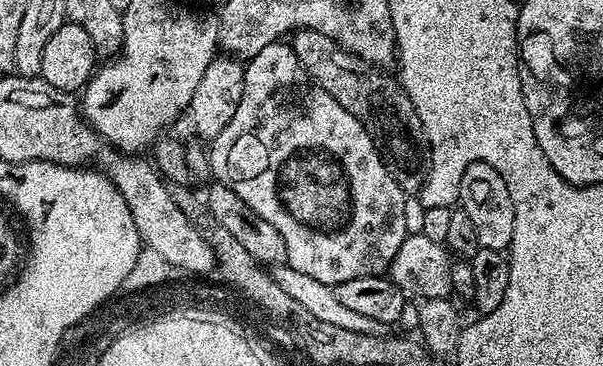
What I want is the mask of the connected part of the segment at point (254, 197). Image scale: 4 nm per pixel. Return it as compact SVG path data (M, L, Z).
M279 40L263 47L263 51L259 51L259 55L248 58L243 79L243 95L239 99L239 107L235 107L235 115L231 117L231 123L227 123L227 127L223 127L223 131L219 131L219 135L212 138L210 145L213 146L208 146L207 152L212 176L220 184L231 187L231 191L235 191L235 195L239 195L239 199L243 199L243 203L247 203L247 207L251 207L251 211L263 215L263 219L267 219L267 223L271 223L271 227L275 227L275 231L279 231L279 235L283 235L283 243L287 243L287 264L295 267L295 271L303 271L303 275L312 275L314 279L319 279L319 283L335 287L339 283L347 283L347 279L359 279L372 273L384 274L395 259L399 247L403 247L407 236L407 219L405 218L407 194L402 189L394 170L387 164L383 153L383 158L381 158L381 153L377 150L377 145L373 140L375 140L374 134L365 130L363 123L359 123L359 119L355 119L355 115L351 115L351 111L339 107L339 103L335 103L335 99L331 99L331 95L327 95L327 91L320 89L309 78L307 71L299 63L292 44Z

